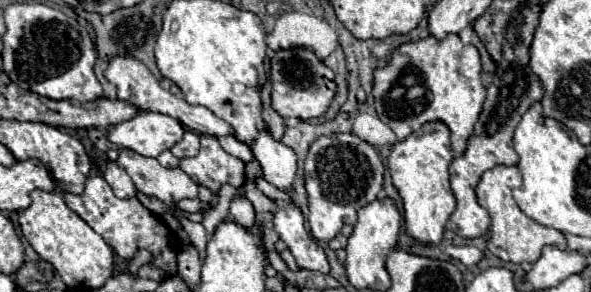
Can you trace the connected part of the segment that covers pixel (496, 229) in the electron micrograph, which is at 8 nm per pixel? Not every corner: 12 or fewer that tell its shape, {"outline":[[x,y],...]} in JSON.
{"outline":[[516,166],[484,172],[476,196],[492,218],[488,250],[506,262],[536,262],[560,230],[528,218],[512,198]]}

